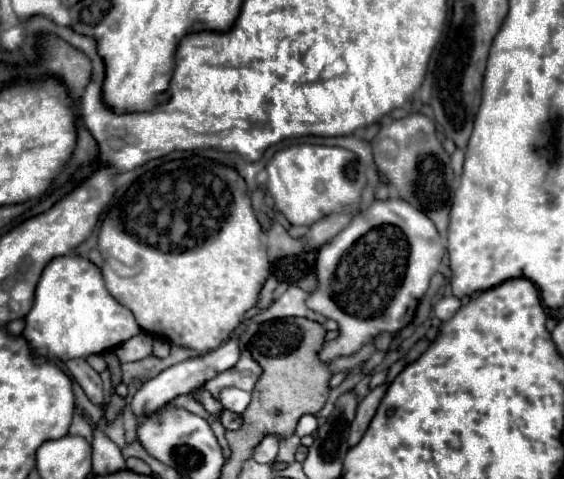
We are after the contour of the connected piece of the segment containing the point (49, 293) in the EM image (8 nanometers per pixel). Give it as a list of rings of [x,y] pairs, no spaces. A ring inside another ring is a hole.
[[[63,255],[63,257],[55,257],[43,269],[43,275],[35,289],[33,307],[25,317],[23,339],[29,343],[31,355],[35,357],[43,357],[47,361],[69,361],[69,359],[99,355],[105,349],[113,349],[119,343],[125,343],[139,331],[141,327],[137,325],[133,313],[127,307],[119,305],[115,297],[111,297],[111,293],[105,287],[103,275],[97,267],[89,259],[83,259],[79,255]]]

